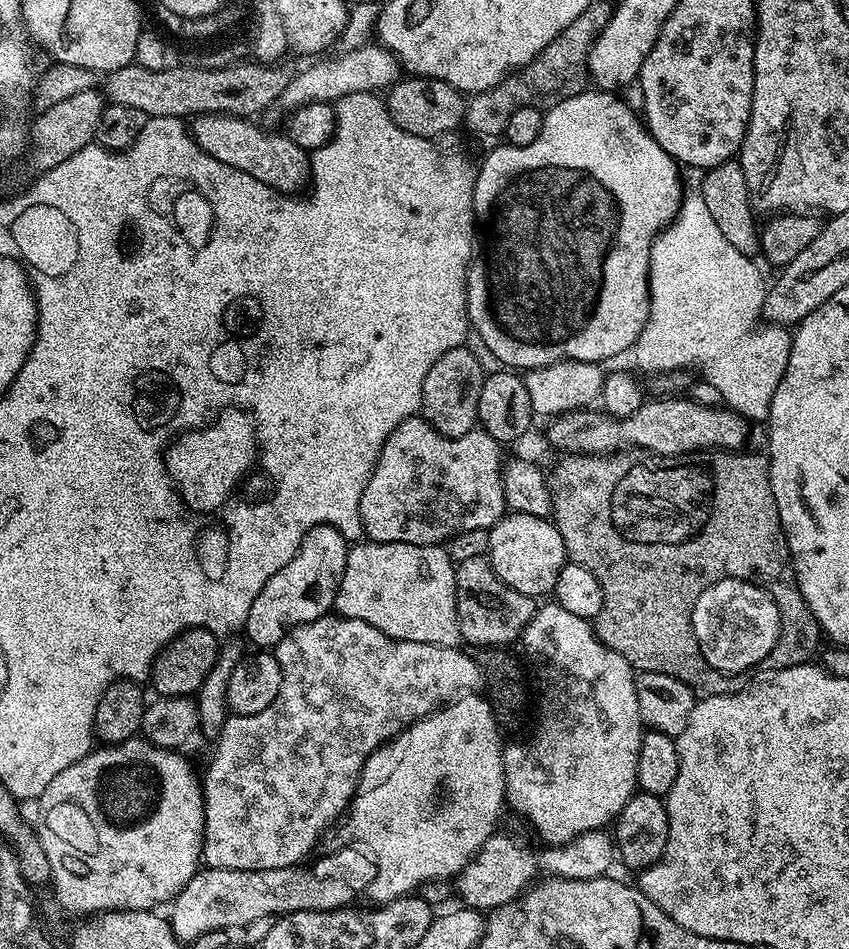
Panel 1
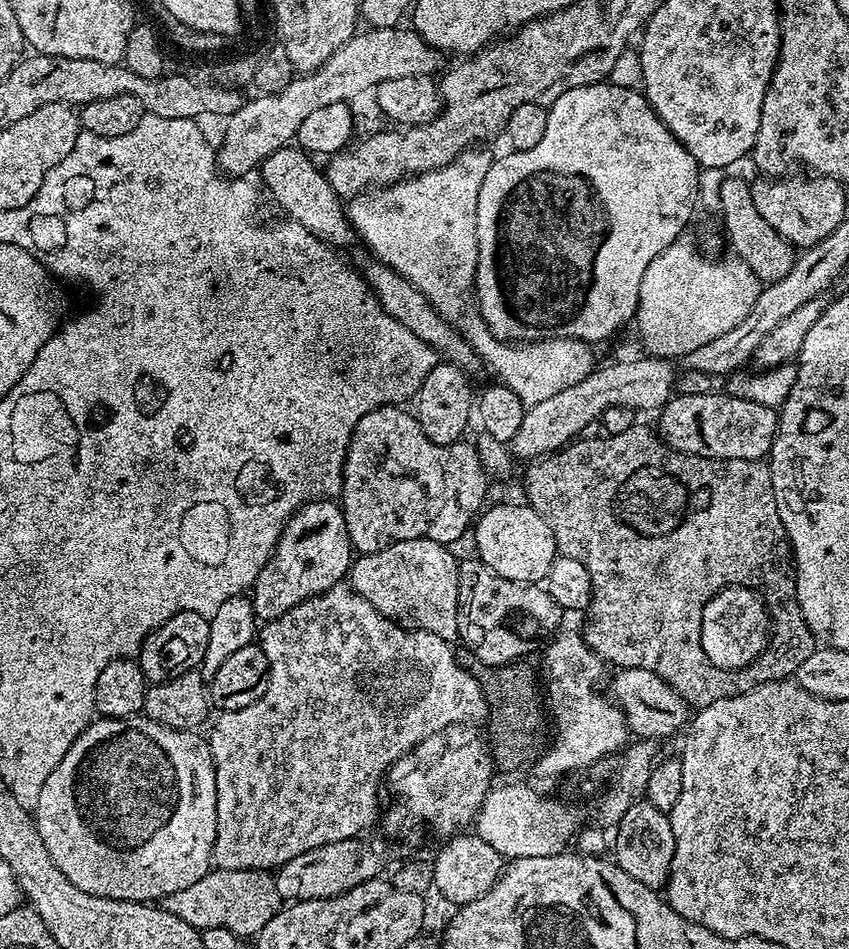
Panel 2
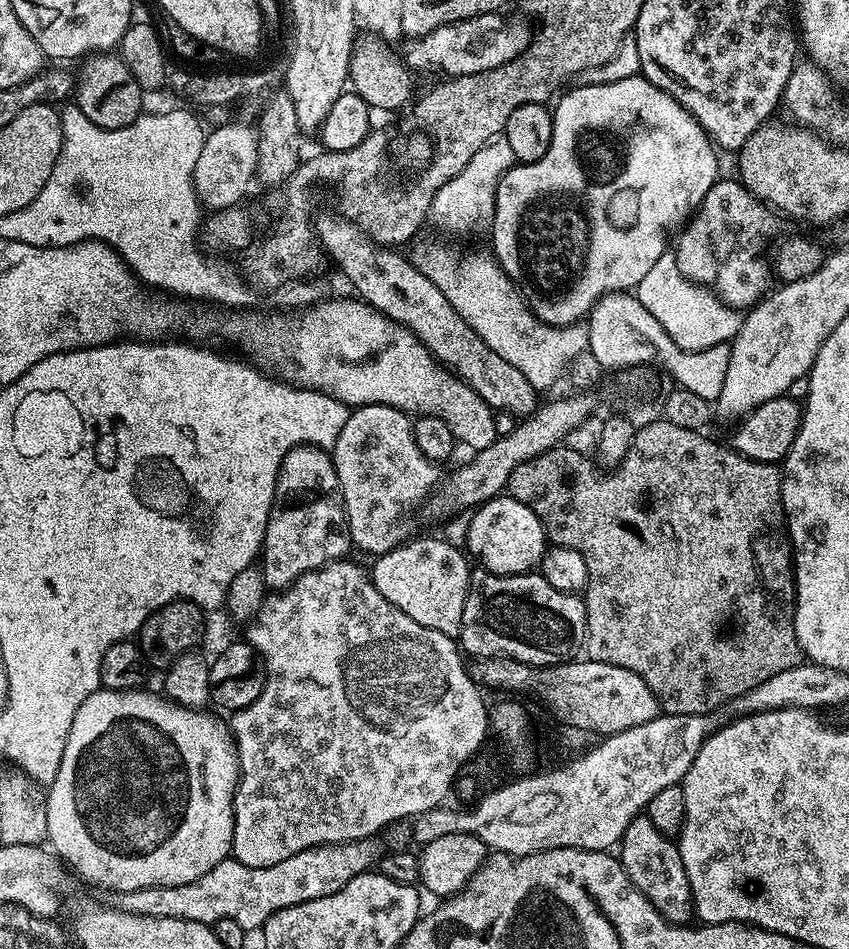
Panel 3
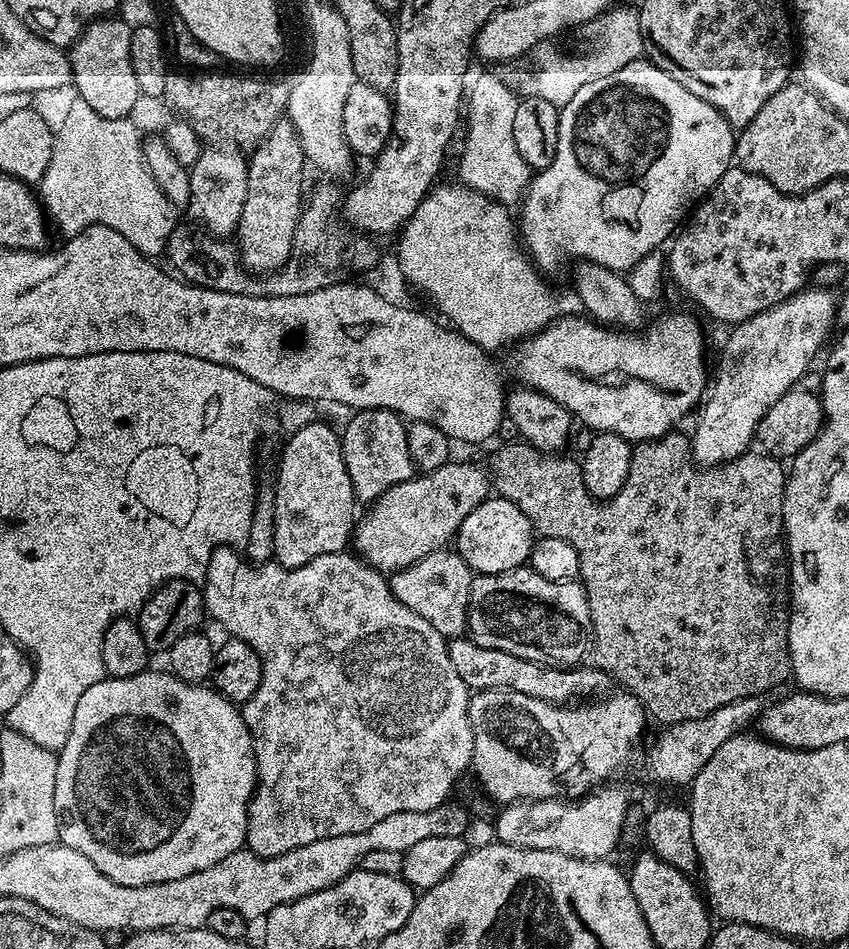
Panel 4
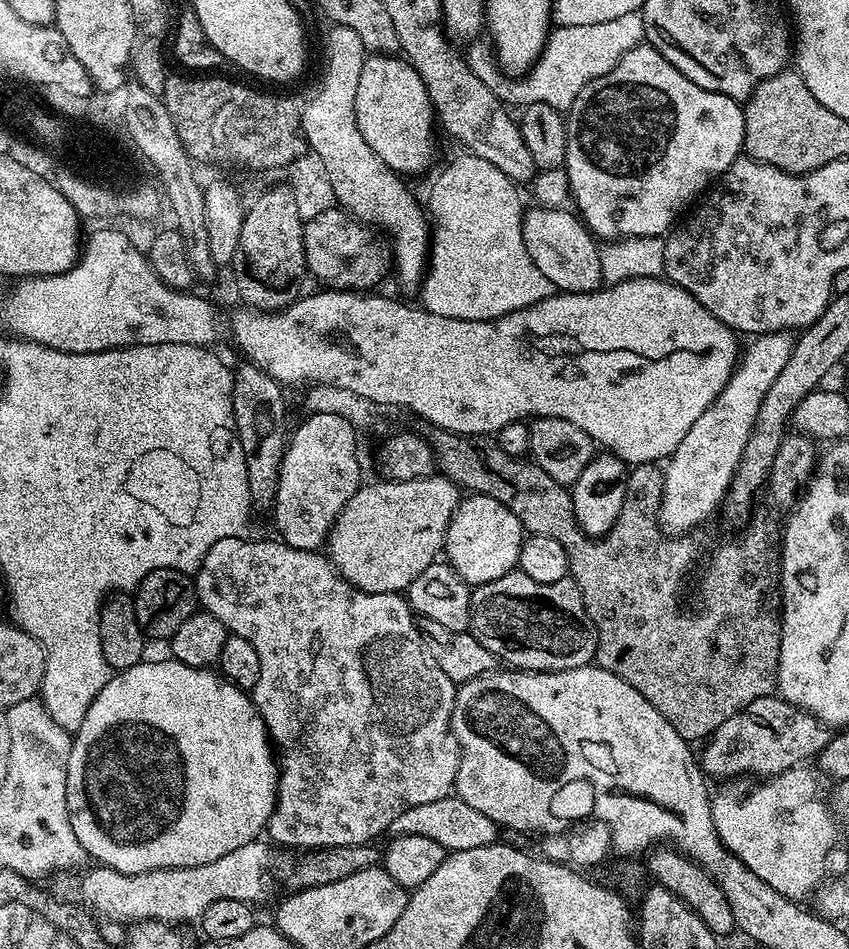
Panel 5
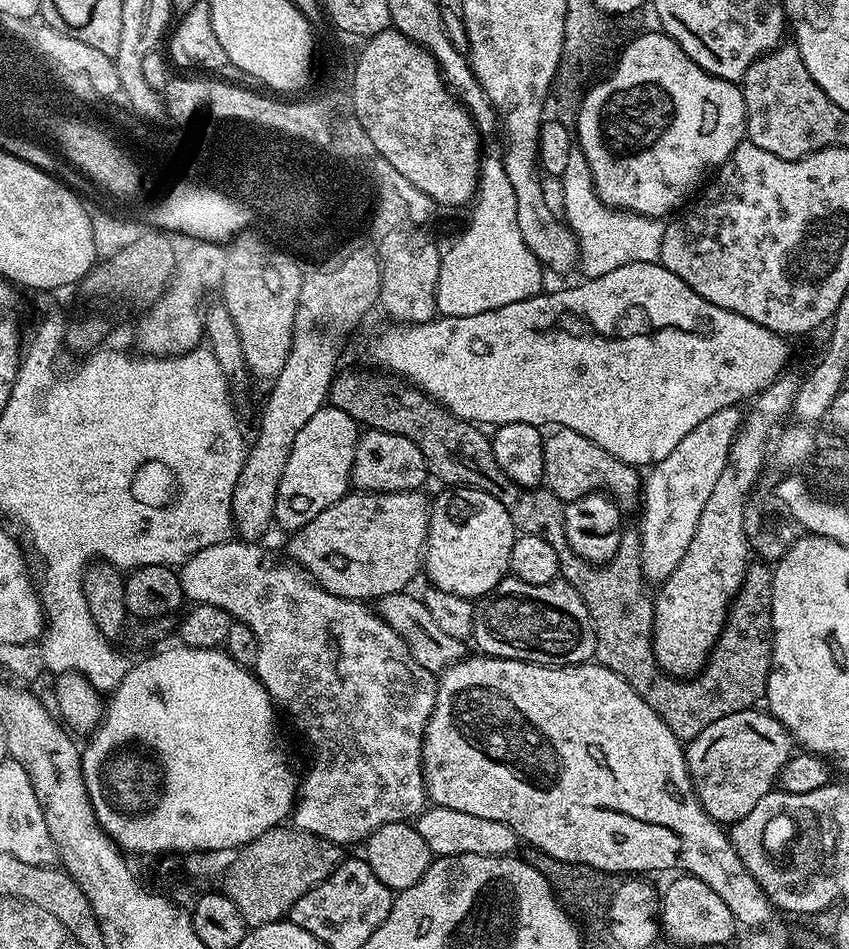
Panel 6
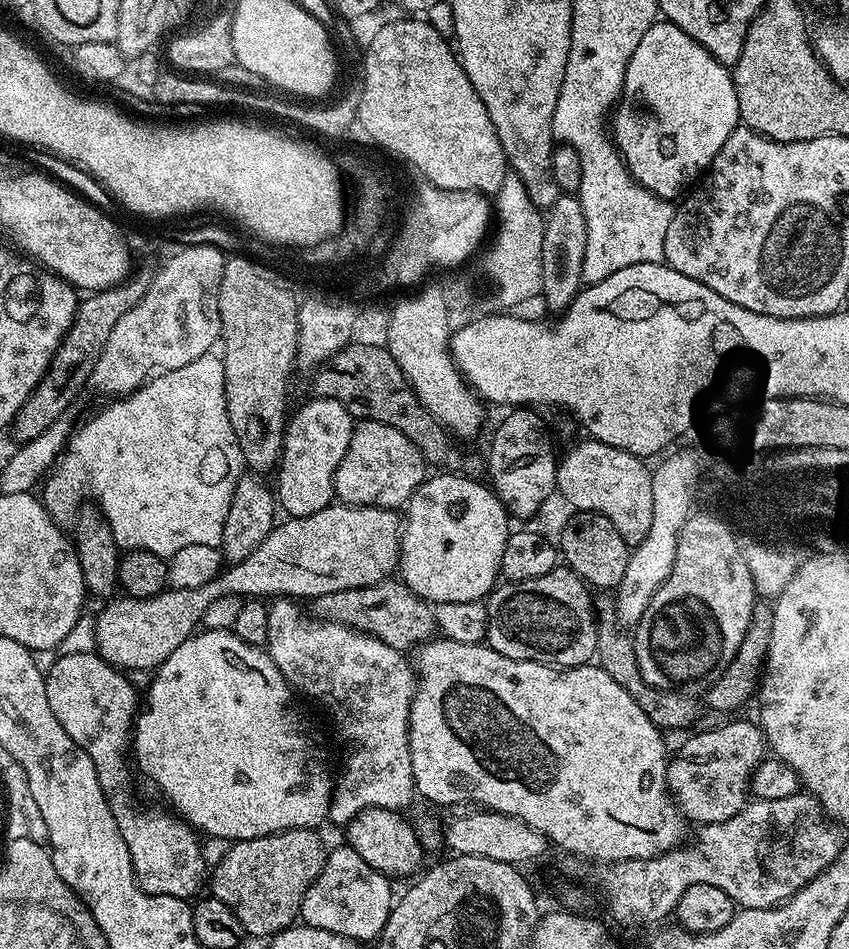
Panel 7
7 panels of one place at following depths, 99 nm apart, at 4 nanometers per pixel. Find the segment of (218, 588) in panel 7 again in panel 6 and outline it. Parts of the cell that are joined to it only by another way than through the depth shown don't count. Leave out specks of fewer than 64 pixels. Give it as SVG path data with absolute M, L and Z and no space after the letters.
M359 490L349 491L347 496L342 497L338 502L334 502L334 506L330 506L326 510L322 510L322 514L318 514L318 518L314 518L314 522L310 522L306 526L295 529L291 533L292 536L288 540L288 552L291 563L300 565L317 584L320 584L330 594L341 596L347 600L358 600L361 602L376 602L380 597L386 594L394 594L395 592L405 591L409 587L408 583L416 576L416 571L421 571L426 545L428 543L428 517L430 515L429 497L424 497L423 491L415 492L361 492Z

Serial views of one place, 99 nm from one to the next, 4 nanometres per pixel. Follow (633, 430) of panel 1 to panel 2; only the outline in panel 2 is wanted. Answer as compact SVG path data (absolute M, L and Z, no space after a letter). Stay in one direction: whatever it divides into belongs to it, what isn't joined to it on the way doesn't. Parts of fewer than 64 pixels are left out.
M711 390L689 396L673 395L659 409L659 416L658 435L676 452L711 460L764 460L772 451L778 412L761 402L734 396L724 390Z

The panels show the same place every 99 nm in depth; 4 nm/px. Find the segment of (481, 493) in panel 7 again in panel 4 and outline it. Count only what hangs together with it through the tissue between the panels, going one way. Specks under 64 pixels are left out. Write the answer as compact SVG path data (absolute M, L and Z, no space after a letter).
M499 498L483 500L477 508L470 510L454 537L455 551L460 553L473 573L481 576L497 576L525 567L533 543L532 523L528 521L526 514L522 514L522 510L514 506L514 502Z

